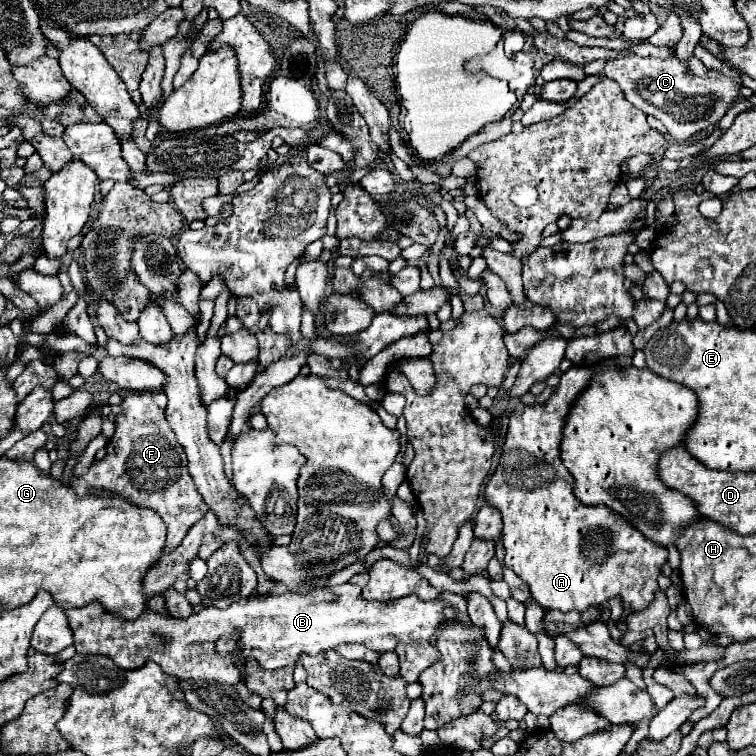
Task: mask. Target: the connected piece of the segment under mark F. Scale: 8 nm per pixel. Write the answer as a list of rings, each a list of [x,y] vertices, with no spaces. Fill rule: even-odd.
[[[128,393],[122,401],[122,413],[116,415],[116,433],[106,445],[106,457],[94,461],[82,477],[72,477],[70,485],[78,497],[100,495],[110,497],[118,493],[136,507],[148,507],[156,511],[168,527],[164,551],[176,549],[190,527],[208,513],[194,483],[184,483],[186,455],[176,441],[166,417],[164,393]]]

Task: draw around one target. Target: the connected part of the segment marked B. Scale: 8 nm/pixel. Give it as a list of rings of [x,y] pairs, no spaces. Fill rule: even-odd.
[[[344,583],[344,585],[336,585],[336,587],[322,587],[316,589],[318,593],[310,593],[310,595],[296,595],[296,593],[284,593],[284,595],[276,595],[276,597],[248,597],[244,601],[236,601],[226,609],[214,609],[214,607],[206,607],[200,613],[194,613],[188,619],[174,619],[162,613],[154,613],[154,611],[146,611],[144,615],[140,615],[134,621],[128,621],[124,617],[118,615],[110,615],[100,603],[90,603],[82,609],[70,609],[66,611],[70,627],[74,631],[74,647],[78,653],[82,655],[104,655],[110,657],[120,669],[140,669],[144,667],[144,663],[148,659],[152,659],[154,663],[160,663],[162,669],[170,675],[174,675],[176,679],[202,679],[202,681],[222,681],[226,685],[238,685],[242,681],[242,673],[240,667],[246,665],[248,659],[258,661],[258,665],[266,671],[274,671],[274,669],[282,669],[288,665],[294,665],[298,661],[298,657],[302,653],[308,655],[316,655],[320,651],[332,649],[340,643],[362,643],[372,651],[394,651],[396,645],[400,641],[416,641],[416,643],[436,643],[436,629],[440,625],[450,623],[452,619],[448,619],[444,615],[444,607],[448,607],[446,601],[434,599],[434,601],[420,601],[416,595],[408,595],[408,597],[400,597],[396,601],[366,601],[360,595],[360,587],[352,585],[352,583]],[[236,631],[240,631],[238,635],[238,649],[240,653],[234,657],[218,657],[216,655],[216,641],[224,635],[234,635]]]

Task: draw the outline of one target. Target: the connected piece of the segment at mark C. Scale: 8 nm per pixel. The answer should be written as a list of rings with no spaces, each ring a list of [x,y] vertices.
[[[632,55],[624,59],[612,59],[606,61],[600,75],[606,75],[608,79],[616,81],[626,101],[630,101],[646,115],[654,115],[658,121],[662,121],[664,127],[668,129],[668,135],[676,141],[686,141],[698,131],[716,127],[730,109],[730,103],[734,103],[742,95],[740,89],[744,87],[742,79],[726,77],[724,73],[714,69],[708,69],[706,77],[696,75],[690,77],[686,65],[678,57],[656,59],[656,57]]]

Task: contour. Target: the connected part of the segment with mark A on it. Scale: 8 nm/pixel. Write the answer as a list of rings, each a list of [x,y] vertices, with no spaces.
[[[572,367],[570,371],[562,373],[558,387],[544,405],[518,403],[512,409],[500,463],[484,489],[484,497],[500,511],[504,519],[504,565],[512,569],[524,583],[528,583],[532,597],[542,607],[560,609],[562,613],[582,613],[590,605],[602,605],[610,597],[622,597],[626,611],[642,611],[658,591],[656,577],[660,575],[660,565],[666,563],[668,551],[648,541],[616,511],[608,507],[586,507],[580,503],[572,493],[572,475],[568,469],[564,469],[560,459],[560,441],[566,415],[572,407],[572,401],[588,385],[594,369],[596,367]]]

